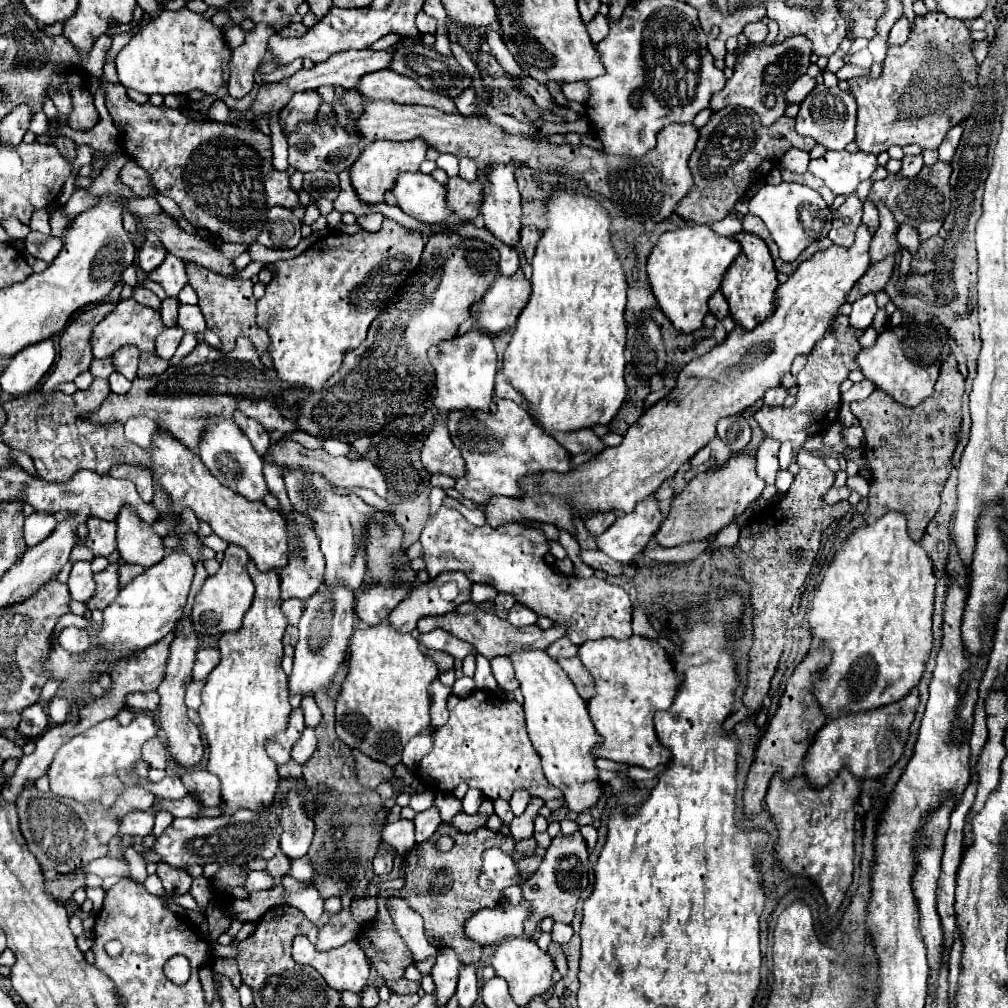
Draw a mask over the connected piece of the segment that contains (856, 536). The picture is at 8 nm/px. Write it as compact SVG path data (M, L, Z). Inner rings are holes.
M888 512L876 524L856 528L836 550L808 614L812 636L824 640L834 652L824 674L814 680L816 698L830 718L836 718L842 710L860 712L892 704L920 682L932 648L930 628L936 586L932 568L926 550L908 536L904 512Z

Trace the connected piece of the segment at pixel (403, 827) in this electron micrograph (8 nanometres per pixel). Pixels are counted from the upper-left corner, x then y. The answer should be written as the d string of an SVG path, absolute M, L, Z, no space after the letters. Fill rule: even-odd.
M396 820L388 822L382 830L382 842L392 846L398 854L410 852L410 848L416 844L414 840L414 822L412 820Z

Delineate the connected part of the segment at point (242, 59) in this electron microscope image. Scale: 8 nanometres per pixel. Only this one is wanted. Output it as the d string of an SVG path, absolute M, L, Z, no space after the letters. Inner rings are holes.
M256 24L252 30L244 32L244 44L232 50L230 56L230 80L228 90L232 98L246 96L254 86L254 70L264 58L264 44L272 34L268 24Z

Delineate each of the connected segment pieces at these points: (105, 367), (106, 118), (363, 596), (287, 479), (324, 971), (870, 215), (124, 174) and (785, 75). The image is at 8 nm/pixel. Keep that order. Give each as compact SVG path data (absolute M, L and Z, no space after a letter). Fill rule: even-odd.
M110 358L94 360L90 372L92 372L94 376L98 376L98 378L108 378L108 376L114 372L114 368L112 368L112 360L110 360Z
M100 83L96 94L94 94L94 105L99 112L98 124L89 131L82 132L70 128L68 125L59 127L63 136L66 136L77 145L86 144L103 155L109 155L119 150L119 134L106 106L104 98L104 87Z
M372 586L356 596L356 614L368 626L376 626L388 618L388 612L404 600L404 592L392 592L390 588Z
M282 468L284 484L292 508L300 514L306 514L312 520L312 530L320 540L322 554L326 558L326 584L328 588L342 586L350 592L358 592L366 576L366 555L364 546L358 544L360 534L368 516L376 510L368 506L356 494L338 494L336 486L320 472L306 468Z
M296 936L292 956L298 964L308 964L316 968L324 976L326 984L336 988L338 992L362 992L368 982L370 960L364 956L364 950L358 946L356 940L340 948L320 952L314 944L310 944L306 936Z
M866 198L864 202L864 216L862 216L862 222L866 222L872 230L876 230L876 224L878 224L878 210L876 210L876 204Z
M128 160L122 170L120 170L120 180L130 186L140 198L146 198L152 190L152 186L148 186L148 174L134 162L134 160Z
M790 36L784 42L772 42L772 44L758 44L746 50L744 56L738 58L734 66L734 76L726 82L726 86L712 96L710 108L714 112L726 108L726 106L742 106L758 114L760 124L772 126L784 110L786 110L786 90L806 74L810 66L810 54L812 54L812 42L806 40L806 36ZM774 94L776 104L774 108L768 108L764 104L766 96Z

